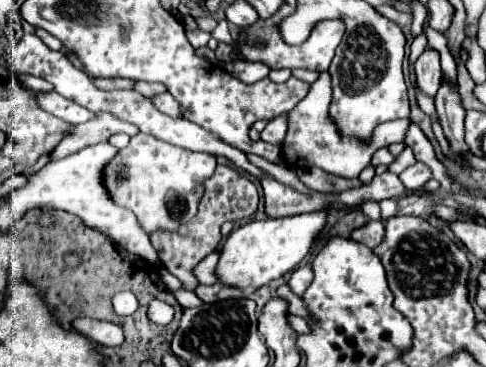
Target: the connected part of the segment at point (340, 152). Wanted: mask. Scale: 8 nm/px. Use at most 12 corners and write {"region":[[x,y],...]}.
{"region":[[330,74],[288,114],[282,160],[356,178],[372,154],[404,142],[410,118],[374,128],[370,142],[338,134]]}

